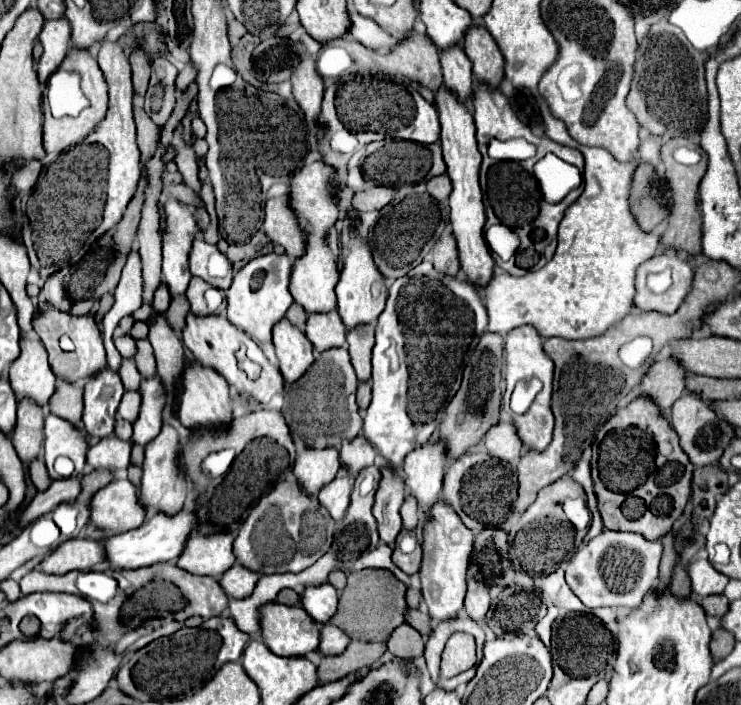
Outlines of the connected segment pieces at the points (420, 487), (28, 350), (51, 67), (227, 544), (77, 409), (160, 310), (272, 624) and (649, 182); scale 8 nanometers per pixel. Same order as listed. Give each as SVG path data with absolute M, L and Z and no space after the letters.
M426 442L422 448L410 452L404 460L404 484L410 496L418 500L422 524L430 520L434 502L440 500L442 478L448 466L442 442Z
M22 336L20 348L22 348L22 354L10 366L10 386L14 386L14 394L16 394L18 402L22 398L34 398L34 394L52 394L54 392L54 374L50 370L48 354L46 354L46 348L42 346L42 342L32 336Z
M66 18L48 20L40 32L44 52L38 60L38 80L46 84L48 76L58 70L70 50L70 24Z
M192 534L176 560L176 566L198 576L220 578L232 564L232 536L220 534Z
M62 384L56 388L54 396L50 398L50 412L68 420L72 426L80 426L82 422L82 386Z
M162 284L160 288L158 288L158 292L156 292L156 296L154 296L154 312L156 314L164 314L166 310L168 310L168 306L170 306L170 294L168 294L168 288L166 288L166 284Z
M270 602L260 606L260 638L272 646L272 652L278 656L304 656L318 648L318 626L316 622L302 610L302 606L284 606L278 602Z
M640 164L634 174L630 208L642 230L656 230L670 214L672 196L668 182L648 164Z

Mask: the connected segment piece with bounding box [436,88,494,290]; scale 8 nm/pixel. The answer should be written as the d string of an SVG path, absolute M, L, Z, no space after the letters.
M440 88L436 92L436 104L438 104L438 116L442 124L442 150L444 150L444 162L448 168L448 176L452 180L452 194L450 194L450 226L452 234L458 244L458 258L460 266L468 278L470 284L474 284L478 290L484 290L490 284L492 272L494 272L494 258L490 254L490 248L484 240L484 204L482 204L482 192L478 184L478 172L482 156L478 152L476 142L476 126L472 120L470 110L458 102L446 88Z

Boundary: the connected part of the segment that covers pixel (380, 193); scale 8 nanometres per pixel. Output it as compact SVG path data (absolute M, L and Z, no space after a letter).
M368 186L364 192L358 192L354 196L352 206L354 210L360 210L360 212L380 210L392 202L394 194L396 194L396 188L390 188L390 186Z

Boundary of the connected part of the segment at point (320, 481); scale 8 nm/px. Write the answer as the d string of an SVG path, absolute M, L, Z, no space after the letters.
M306 448L298 454L294 464L294 476L298 478L298 484L306 494L318 494L326 482L332 482L336 478L336 472L340 468L340 460L334 448L326 450L312 450Z

